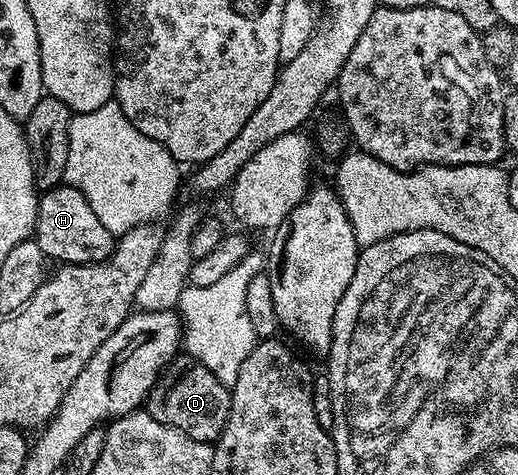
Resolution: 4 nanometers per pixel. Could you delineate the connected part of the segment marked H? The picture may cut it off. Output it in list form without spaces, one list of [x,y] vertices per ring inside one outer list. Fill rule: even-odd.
[[[65,183],[45,190],[39,196],[38,218],[34,224],[33,236],[46,258],[62,265],[87,265],[103,261],[112,255],[116,244],[115,234],[110,233],[108,227],[100,223],[100,219],[96,219],[96,211],[88,207],[88,199],[84,199],[76,187]]]

